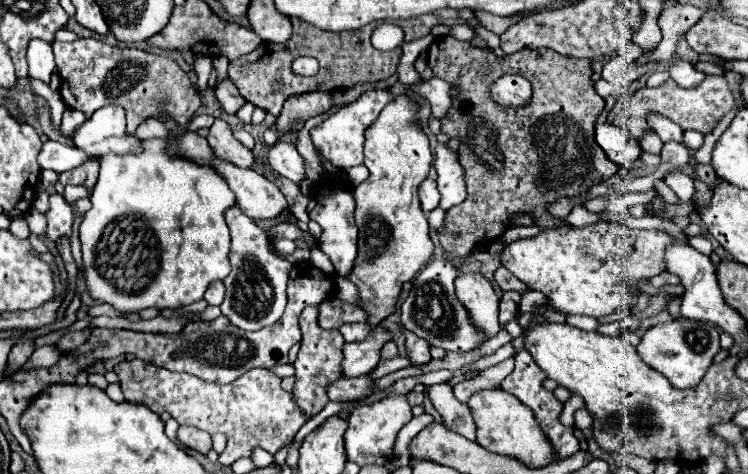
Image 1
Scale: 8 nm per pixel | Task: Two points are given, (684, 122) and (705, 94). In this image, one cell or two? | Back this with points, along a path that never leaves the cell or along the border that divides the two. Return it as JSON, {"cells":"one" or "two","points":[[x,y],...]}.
{"cells":"one","points":[[689,106]]}

